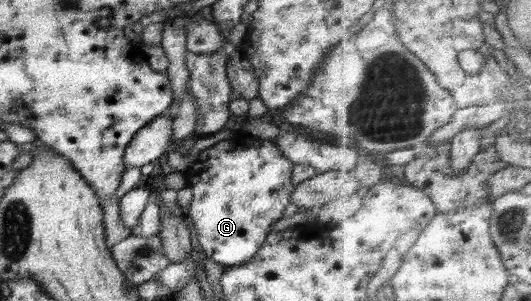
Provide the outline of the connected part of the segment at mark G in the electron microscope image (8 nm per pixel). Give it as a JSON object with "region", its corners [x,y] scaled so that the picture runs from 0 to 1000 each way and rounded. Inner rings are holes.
{"region":[[[458,439],[444,458],[411,468],[407,482],[377,502],[371,515],[345,575],[348,621],[358,621],[365,648],[347,704],[360,738],[367,821],[384,854],[401,860],[422,887],[467,874],[501,801],[514,741],[535,714],[535,698],[548,674],[554,628],[548,581],[556,545],[512,465]]]}

